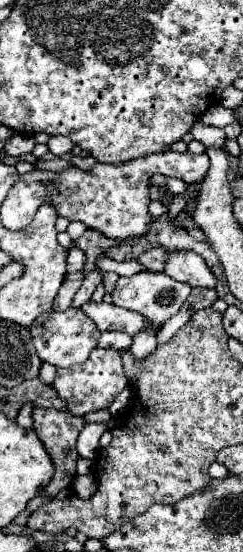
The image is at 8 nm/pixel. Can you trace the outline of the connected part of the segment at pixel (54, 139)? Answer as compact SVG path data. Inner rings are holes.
M51 136L47 146L49 146L49 152L53 152L55 156L65 156L73 150L75 144L67 136Z

